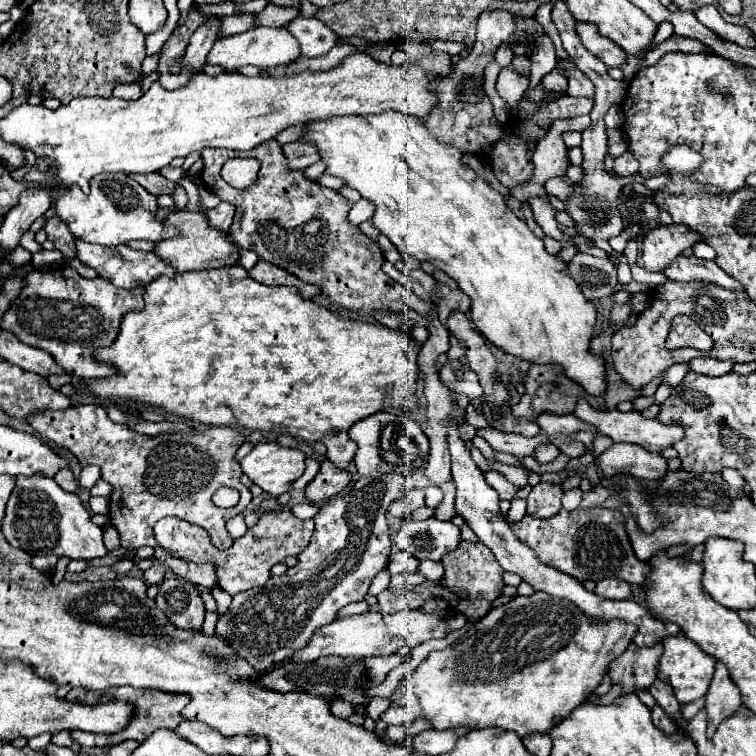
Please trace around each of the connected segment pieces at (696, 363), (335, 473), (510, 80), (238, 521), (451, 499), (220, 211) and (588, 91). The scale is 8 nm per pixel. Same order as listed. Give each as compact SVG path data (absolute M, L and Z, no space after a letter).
M693 358L687 362L689 364L689 370L695 372L695 374L707 374L707 376L721 376L721 374L727 374L733 366L733 362L721 362L721 360L715 360L715 358Z
M329 460L321 462L317 476L307 484L305 496L313 502L327 502L331 496L337 496L351 482L351 474L347 470L337 470Z
M509 66L509 68L503 68L503 70L499 72L497 92L499 92L499 96L501 96L509 106L513 106L513 104L517 104L517 102L523 98L525 90L527 90L527 84L529 84L529 78L523 76L523 74L517 74L517 72Z
M239 514L239 516L235 516L235 518L231 518L231 520L227 522L227 532L231 534L233 540L241 538L241 536L247 532L247 526L245 526L245 522L243 522L243 514Z
M450 483L449 485L445 484L445 486L441 486L441 490L443 492L443 502L437 506L437 510L435 510L435 516L442 521L450 521L453 516L456 514L455 510L455 495L456 489Z
M221 202L217 208L213 210L207 210L205 216L209 220L209 226L221 230L221 232L227 232L231 222L233 222L233 214L235 214L235 206L229 204L229 202Z
M565 62L565 74L567 74L567 80L569 80L567 94L571 94L571 96L593 98L593 94L595 94L595 86L593 86L593 82L591 82L581 70L577 70L575 64Z

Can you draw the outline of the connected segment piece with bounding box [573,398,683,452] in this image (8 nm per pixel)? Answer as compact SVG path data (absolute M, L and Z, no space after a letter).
M579 398L579 400L577 400L573 414L575 414L579 420L583 420L583 422L593 424L601 434L609 436L613 442L641 444L641 446L645 446L647 450L653 450L653 452L659 452L661 448L671 446L671 444L677 442L677 440L681 438L681 434L683 434L681 426L665 426L665 424L661 424L661 422L657 422L657 420L649 420L649 418L641 416L639 412L619 412L619 410L615 410L615 408L613 408L613 410L595 410L595 408L591 408L591 406L587 404L585 398Z

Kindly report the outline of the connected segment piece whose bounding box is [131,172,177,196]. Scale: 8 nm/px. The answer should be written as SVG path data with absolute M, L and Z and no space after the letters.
M151 172L151 174L131 174L133 180L137 180L145 190L149 190L151 194L155 196L161 196L161 194L173 194L175 190L175 182L163 178L159 172Z

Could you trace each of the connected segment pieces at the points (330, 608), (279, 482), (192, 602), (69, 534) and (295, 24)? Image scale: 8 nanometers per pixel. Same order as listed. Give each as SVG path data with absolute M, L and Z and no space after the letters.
M395 470L381 474L377 478L361 476L349 490L349 494L333 498L319 508L319 512L313 518L315 520L313 538L309 546L297 556L299 564L289 568L285 576L271 576L261 590L247 590L233 596L229 610L219 618L215 632L233 642L237 654L245 658L249 664L253 664L253 668L257 670L273 668L273 662L285 662L289 654L293 654L295 650L303 648L309 642L315 628L333 622L337 618L339 608L363 600L373 576L379 570L383 570L389 562L391 540L385 512L393 500L403 498L411 488L413 488L411 476L405 476Z
M261 442L255 444L255 448L241 460L241 468L253 480L253 484L257 484L263 492L279 496L287 492L289 484L305 472L305 454L293 448L283 448L277 442Z
M165 578L159 586L159 594L155 600L175 626L191 630L201 628L205 604L195 584L181 578Z
M45 474L17 476L17 486L7 502L3 534L13 548L21 548L35 556L67 556L71 560L91 560L105 556L103 530L91 522L81 498L75 492L63 490L53 478Z
M297 16L293 22L289 22L287 30L297 38L301 54L309 58L327 54L339 42L339 36L317 18Z

